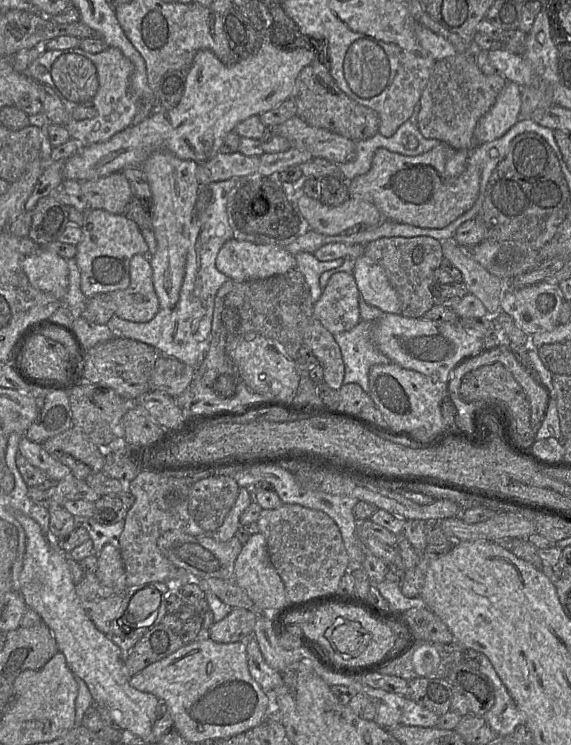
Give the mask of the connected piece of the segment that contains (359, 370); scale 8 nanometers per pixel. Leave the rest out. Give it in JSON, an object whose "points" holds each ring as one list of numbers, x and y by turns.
{"points":[[360,320,353,329,333,335,345,366,343,384,356,383,367,393,370,368,391,362,371,341,374,323]]}

